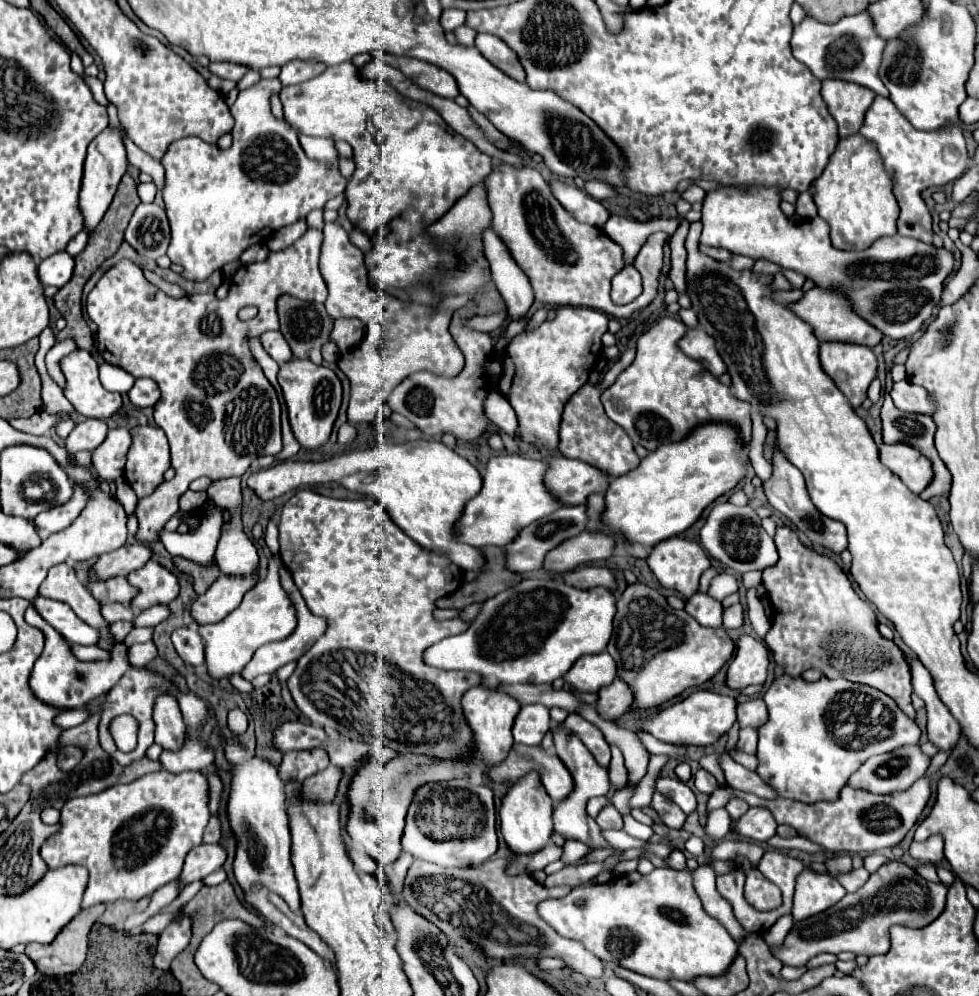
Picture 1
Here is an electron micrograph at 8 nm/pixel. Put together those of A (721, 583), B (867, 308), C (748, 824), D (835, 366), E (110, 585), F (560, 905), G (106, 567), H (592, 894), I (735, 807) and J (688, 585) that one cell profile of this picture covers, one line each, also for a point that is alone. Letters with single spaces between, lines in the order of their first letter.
A
B
C
D
E
F H
G
I
J

